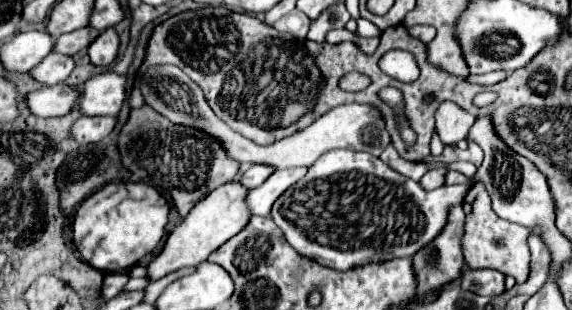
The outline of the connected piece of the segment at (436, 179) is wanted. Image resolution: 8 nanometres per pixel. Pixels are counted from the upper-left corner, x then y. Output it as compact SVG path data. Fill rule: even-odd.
M433 169L433 171L427 171L427 173L419 179L421 187L427 189L427 191L441 187L441 185L443 185L443 177L445 177L445 171L447 171L447 169Z

